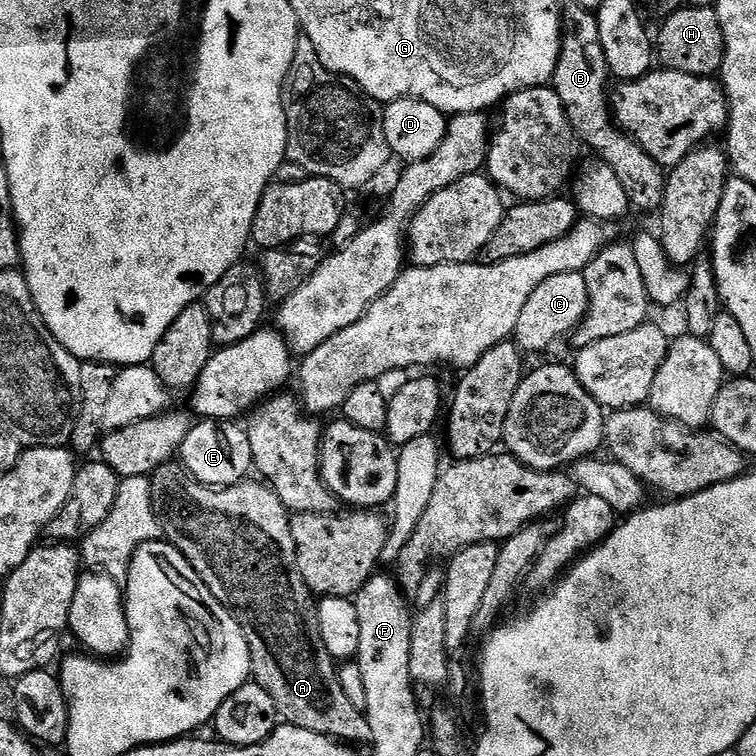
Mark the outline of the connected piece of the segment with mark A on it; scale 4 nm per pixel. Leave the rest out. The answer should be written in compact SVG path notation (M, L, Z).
M179 462L163 464L161 468L157 468L152 473L150 479L153 510L156 511L156 516L163 528L163 535L169 544L173 544L187 558L190 566L194 566L196 576L208 587L210 594L214 594L214 598L218 598L218 602L222 602L222 606L227 608L232 613L232 617L239 622L241 630L244 631L246 642L250 646L250 658L252 659L251 679L260 684L262 690L266 690L266 694L270 694L270 698L274 698L274 706L279 719L285 724L293 724L302 730L314 730L314 734L330 736L334 740L347 742L352 746L367 745L372 738L368 719L364 717L361 709L354 707L350 702L350 698L346 698L346 694L342 690L342 682L340 681L337 665L334 663L333 656L327 652L327 648L323 644L322 634L319 630L319 614L317 605L314 603L313 593L309 592L304 584L304 579L301 578L300 573L296 570L296 547L292 537L292 521L288 507L282 502L282 498L278 498L276 491L269 488L267 483L259 482L260 484L255 484L255 479L252 478L242 480L238 484L231 484L228 488L211 488L209 484L203 484L194 479L185 470L183 464Z

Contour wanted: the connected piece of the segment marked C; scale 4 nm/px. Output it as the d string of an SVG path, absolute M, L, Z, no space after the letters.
M567 272L554 274L554 278L546 278L530 298L526 298L526 306L522 306L522 314L518 314L518 326L514 333L514 343L525 354L544 352L551 344L556 344L564 335L575 333L584 321L588 309L588 291L583 272Z

